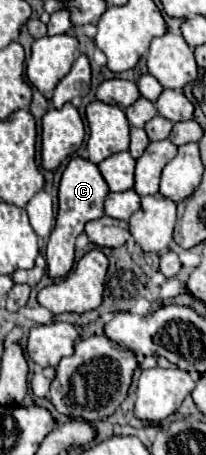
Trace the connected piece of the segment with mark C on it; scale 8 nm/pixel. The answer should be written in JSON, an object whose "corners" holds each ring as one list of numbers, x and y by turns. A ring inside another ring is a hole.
{"corners":[[72,157,66,165,58,189,58,215,56,225,50,233,48,245,46,245,46,261,48,261,48,273,50,277,66,277,68,271,74,265,74,241,84,231,84,225,92,219,100,219,104,215,104,197,108,195,108,185,104,177,98,171,98,165,94,165,88,159]]}

